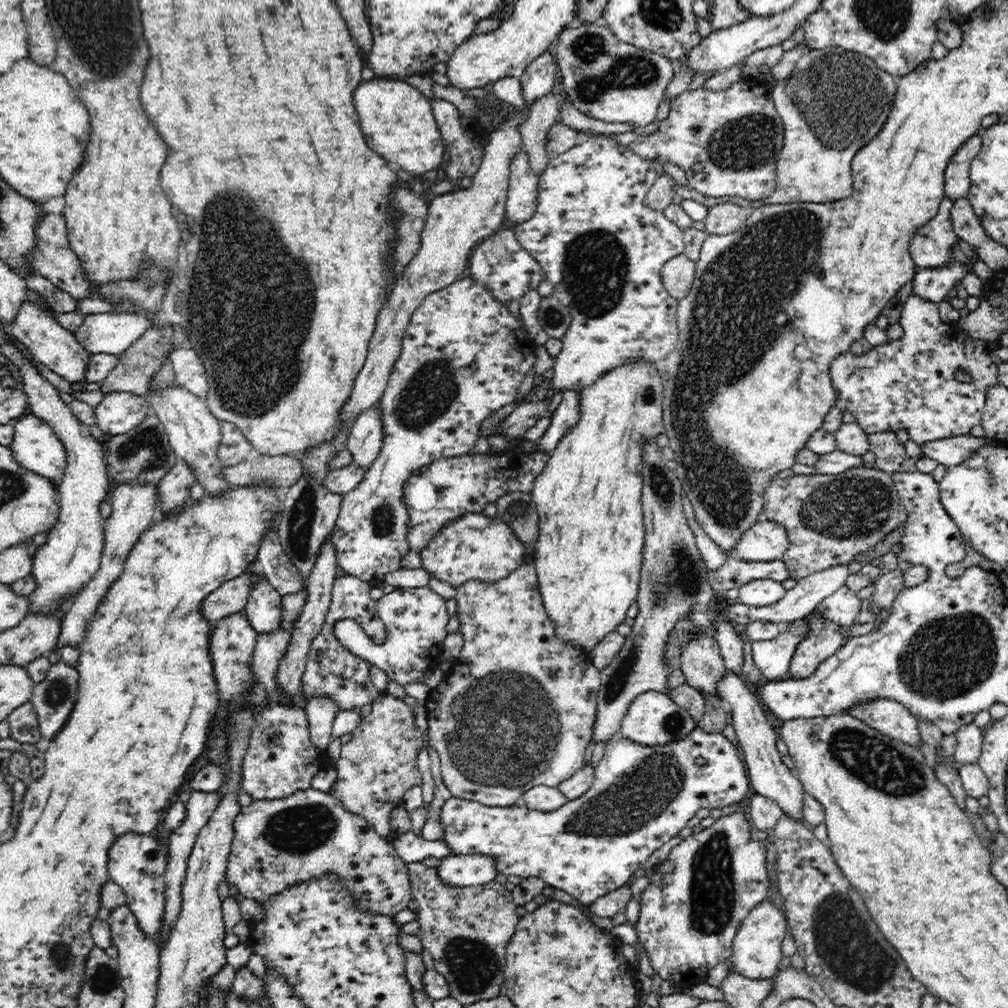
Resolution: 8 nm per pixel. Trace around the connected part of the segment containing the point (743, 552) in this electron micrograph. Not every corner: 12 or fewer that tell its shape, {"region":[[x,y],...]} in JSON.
{"region":[[758,520],[729,556],[740,561],[780,560],[786,529]]}

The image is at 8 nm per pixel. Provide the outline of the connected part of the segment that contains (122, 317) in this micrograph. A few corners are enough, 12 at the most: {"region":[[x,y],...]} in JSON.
{"region":[[88,313],[73,335],[121,355],[150,327],[144,313]]}

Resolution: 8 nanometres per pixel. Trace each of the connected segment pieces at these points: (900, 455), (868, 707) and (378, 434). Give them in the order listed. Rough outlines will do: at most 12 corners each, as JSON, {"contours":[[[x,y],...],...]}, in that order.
{"contours":[[[894,432],[870,434],[872,467],[893,473],[906,460]],[[890,698],[846,714],[890,738],[920,744],[917,718]],[[379,402],[362,411],[346,448],[368,469],[384,440]]]}

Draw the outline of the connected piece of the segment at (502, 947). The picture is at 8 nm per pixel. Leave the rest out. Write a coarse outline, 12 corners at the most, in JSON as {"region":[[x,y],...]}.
{"region":[[407,863],[418,937],[448,997],[503,994],[520,918],[496,881]]}

